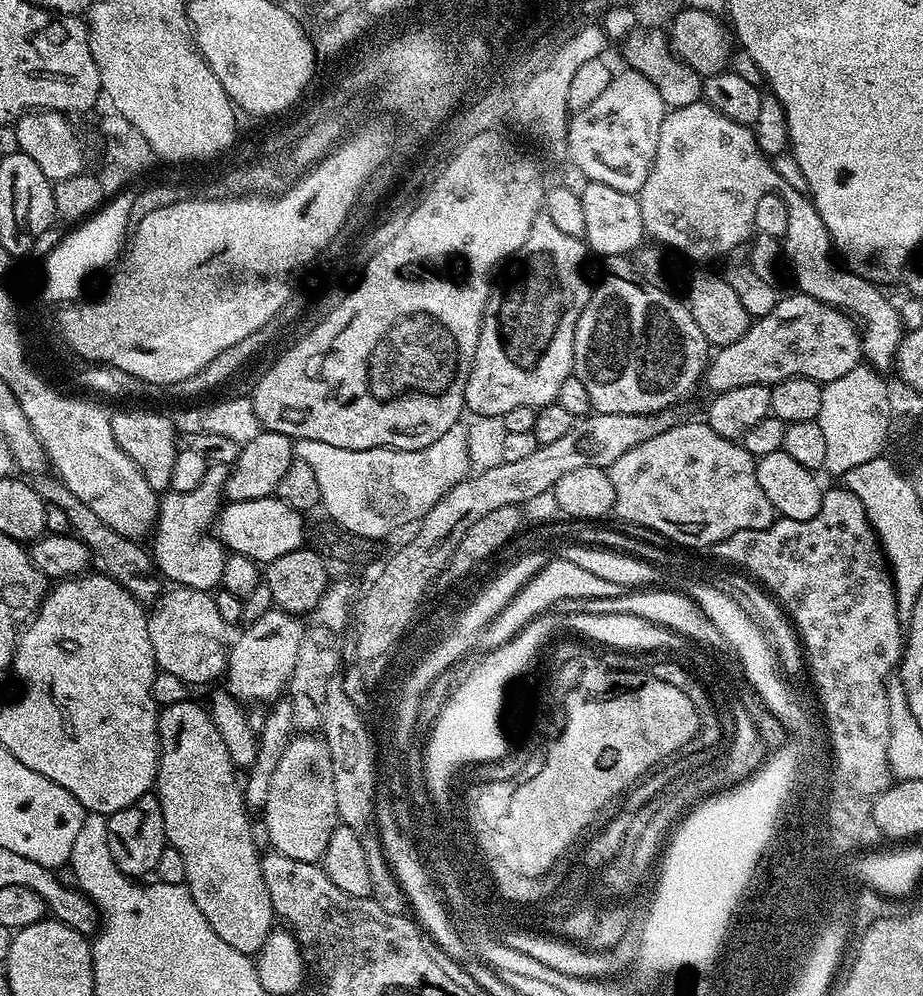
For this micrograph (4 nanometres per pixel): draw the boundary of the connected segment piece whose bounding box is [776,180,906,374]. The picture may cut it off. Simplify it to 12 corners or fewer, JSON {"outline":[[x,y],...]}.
{"outline":[[779,184],[800,227],[803,295],[858,325],[871,368],[893,367],[906,331],[870,280],[832,261],[834,245],[803,191]]}

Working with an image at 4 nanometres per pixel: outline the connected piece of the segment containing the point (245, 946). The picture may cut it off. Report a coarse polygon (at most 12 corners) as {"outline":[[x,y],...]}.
{"outline":[[203,703],[159,709],[154,795],[222,942],[274,931],[238,769]]}

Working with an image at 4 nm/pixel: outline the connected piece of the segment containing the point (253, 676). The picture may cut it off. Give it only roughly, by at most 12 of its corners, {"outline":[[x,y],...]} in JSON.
{"outline":[[269,610],[231,641],[227,691],[267,705],[285,695],[301,617]]}

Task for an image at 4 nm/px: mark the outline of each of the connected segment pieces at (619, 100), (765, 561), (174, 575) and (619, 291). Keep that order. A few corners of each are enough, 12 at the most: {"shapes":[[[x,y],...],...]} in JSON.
{"shapes":[[[631,70],[569,119],[589,182],[636,194],[656,157],[658,90]],[[861,502],[716,548],[803,629],[845,786],[892,787],[905,633]],[[209,463],[189,492],[159,497],[150,551],[176,586],[221,587],[226,549],[203,536],[230,468]],[[607,257],[572,371],[602,414],[671,409],[710,359],[687,303]]]}

